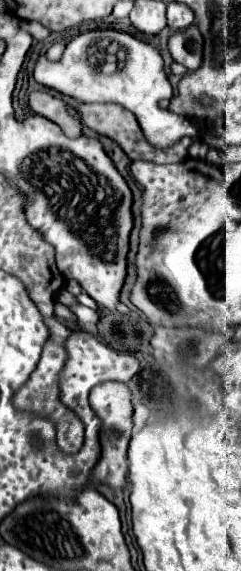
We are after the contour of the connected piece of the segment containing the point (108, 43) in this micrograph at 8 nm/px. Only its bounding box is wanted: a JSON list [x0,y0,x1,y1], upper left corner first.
[34,29,200,149]

